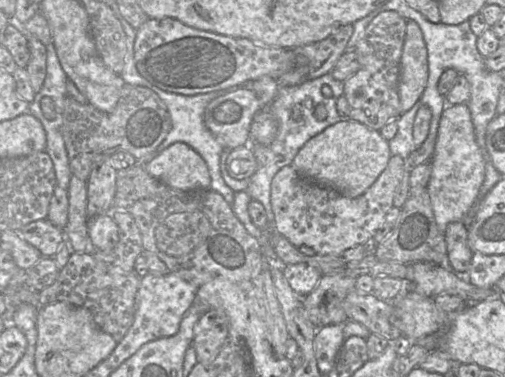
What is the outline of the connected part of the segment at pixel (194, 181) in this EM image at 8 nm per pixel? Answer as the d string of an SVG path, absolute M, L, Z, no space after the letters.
M173 143L142 165L151 176L174 189L192 192L210 188L206 162L186 143Z

